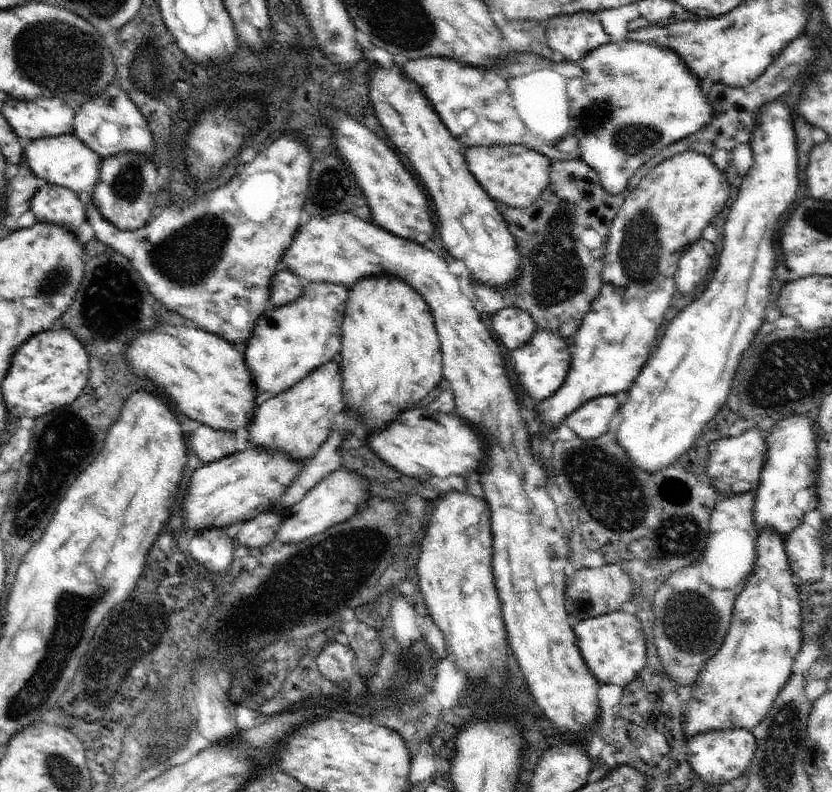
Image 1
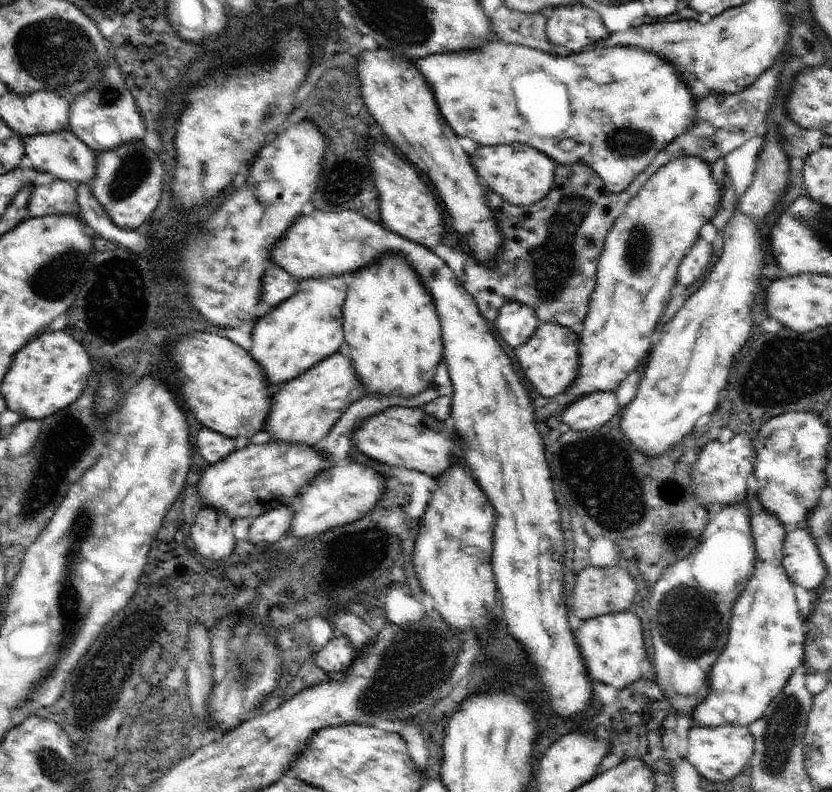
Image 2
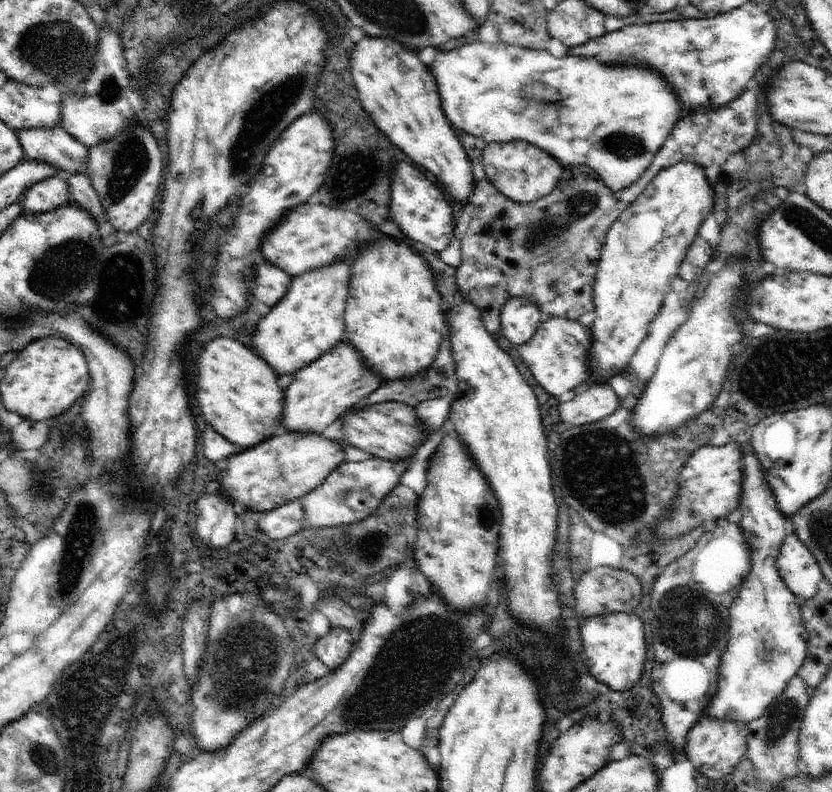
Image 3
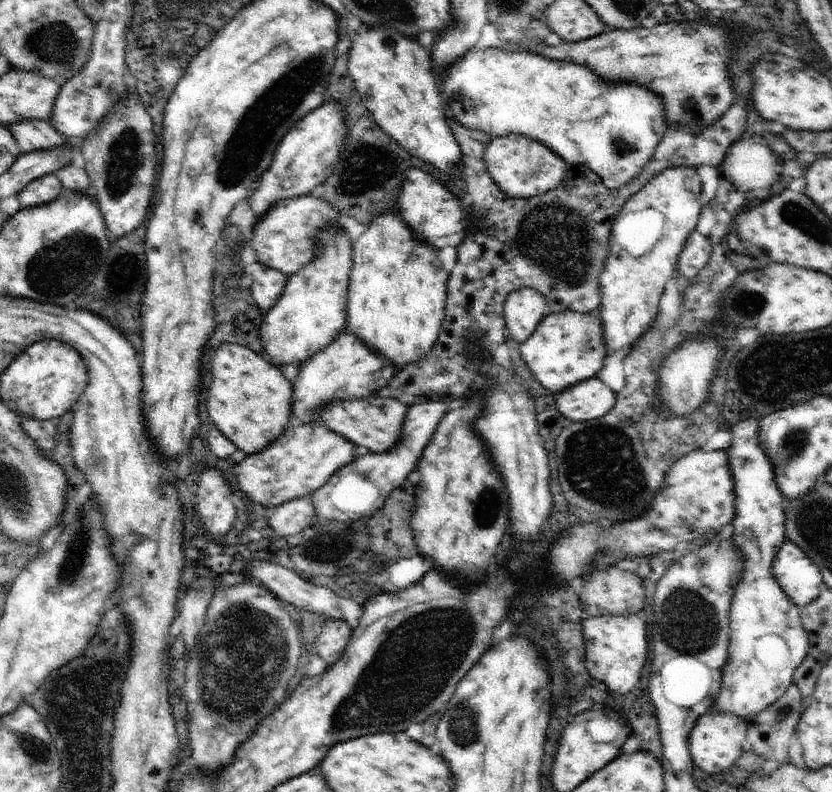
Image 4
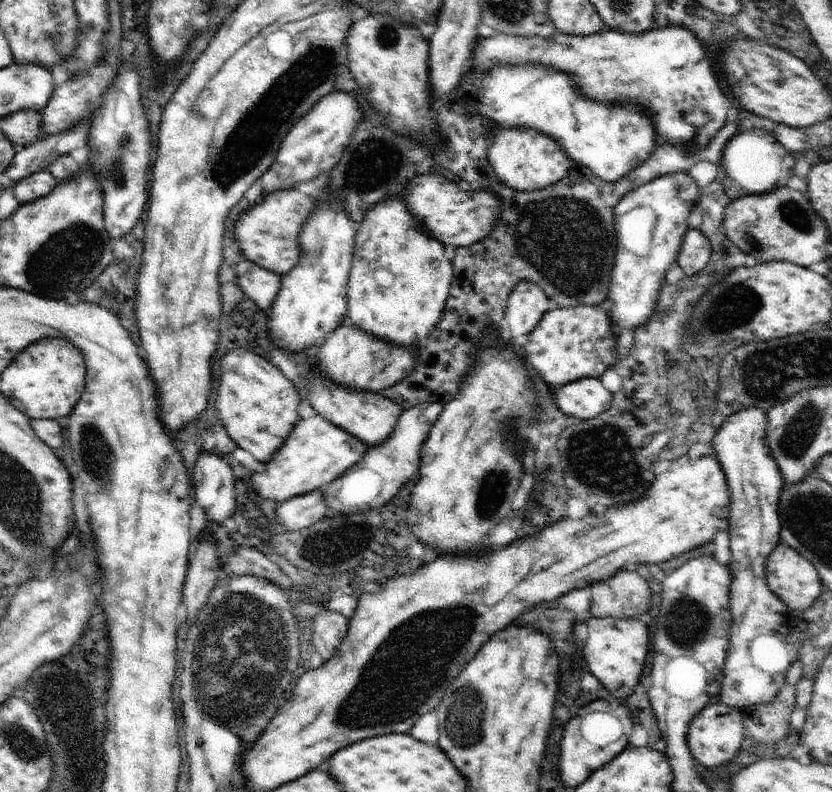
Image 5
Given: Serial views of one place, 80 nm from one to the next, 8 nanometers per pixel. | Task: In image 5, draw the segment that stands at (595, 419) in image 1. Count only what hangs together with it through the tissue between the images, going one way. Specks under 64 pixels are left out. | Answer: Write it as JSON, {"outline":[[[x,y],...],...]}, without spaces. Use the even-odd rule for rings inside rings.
{"outline":[[[579,378],[553,391],[559,409],[581,420],[594,418],[612,406],[614,395],[602,384],[601,378]]]}

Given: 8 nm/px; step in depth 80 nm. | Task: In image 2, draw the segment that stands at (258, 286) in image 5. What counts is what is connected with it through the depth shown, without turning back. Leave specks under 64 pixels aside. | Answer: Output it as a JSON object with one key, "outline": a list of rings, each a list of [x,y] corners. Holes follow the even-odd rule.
{"outline":[[[275,265],[274,268],[266,269],[262,278],[262,300],[266,304],[275,307],[283,300],[286,300],[291,294],[294,294],[299,279],[294,278],[287,270]]]}

